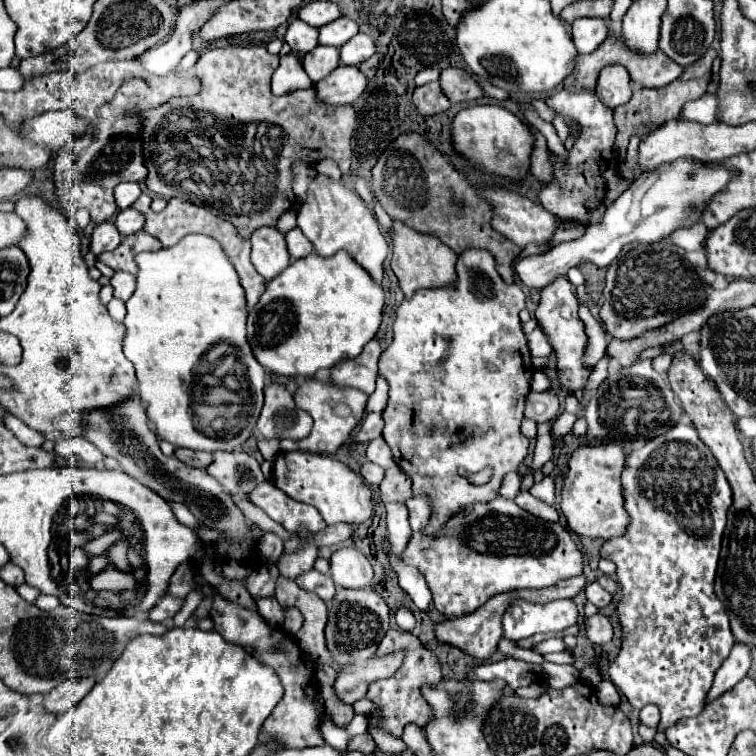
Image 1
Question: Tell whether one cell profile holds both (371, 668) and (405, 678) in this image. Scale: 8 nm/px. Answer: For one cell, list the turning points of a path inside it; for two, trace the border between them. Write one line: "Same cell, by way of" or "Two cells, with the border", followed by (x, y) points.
Two cells, with the border (366, 698), (367, 690), (374, 681), (393, 677), (398, 672), (398, 669), (402, 666), (405, 652), (399, 650), (389, 655), (376, 655)

